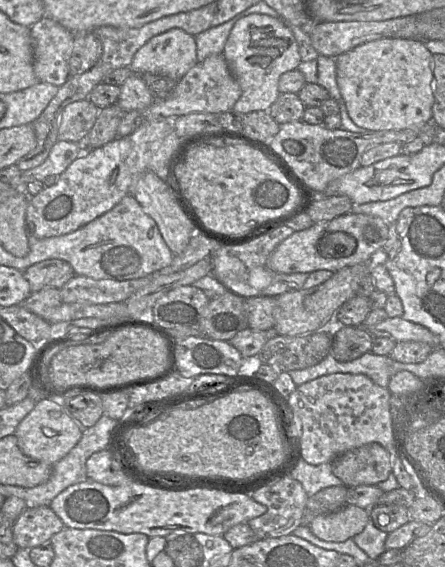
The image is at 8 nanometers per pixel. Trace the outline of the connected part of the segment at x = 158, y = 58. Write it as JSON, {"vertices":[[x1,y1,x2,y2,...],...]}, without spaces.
{"vertices":[[173,28,152,37,139,48,129,68,139,75,151,73,180,80,197,62,195,37]]}

